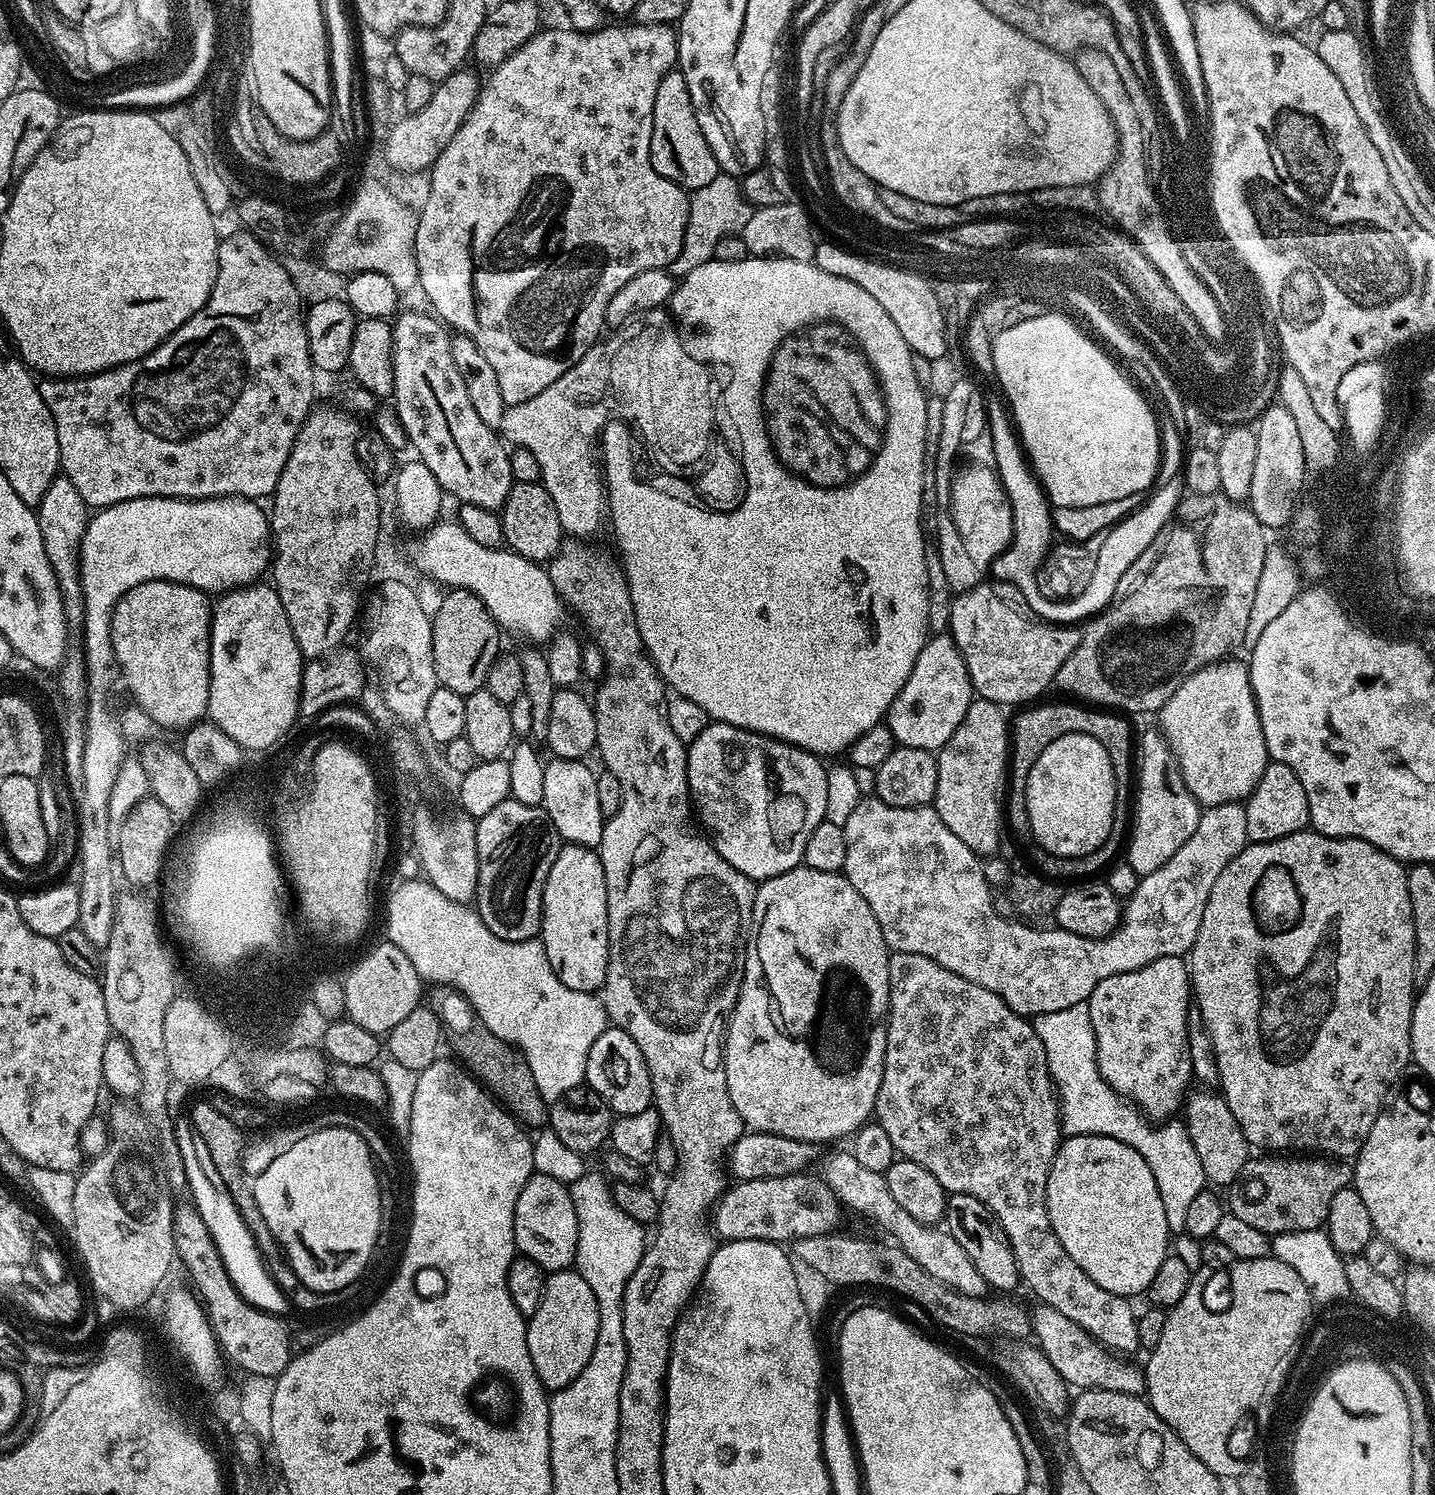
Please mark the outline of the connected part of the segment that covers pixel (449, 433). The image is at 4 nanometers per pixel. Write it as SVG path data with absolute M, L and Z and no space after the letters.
M427 311L403 312L391 321L394 366L394 390L391 399L396 400L396 416L416 451L413 453L430 470L430 474L438 478L440 489L447 495L449 492L450 495L457 496L461 505L473 504L499 510L503 508L514 483L509 449L505 441L490 426L486 426L486 422L482 422L482 418L478 418L478 413L474 411L474 406L466 394L466 382L462 382L458 366L454 366L449 329Z

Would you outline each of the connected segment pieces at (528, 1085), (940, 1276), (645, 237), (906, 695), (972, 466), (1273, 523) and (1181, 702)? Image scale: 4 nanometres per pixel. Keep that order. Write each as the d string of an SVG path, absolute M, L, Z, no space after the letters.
M440 986L433 987L431 991L434 999L441 999L440 1008L438 1007L440 1027L447 1047L448 1044L452 1047L451 1055L471 1072L521 1125L529 1129L545 1127L548 1124L550 1104L542 1098L542 1094L538 1094L538 1082L534 1082L534 1074L530 1074L530 1066L524 1055L502 1038L495 1036L476 1017L476 1011L472 1009L470 1002L461 992L445 991Z
M851 1150L828 1152L825 1156L823 1153L818 1160L818 1168L819 1166L820 1179L845 1209L853 1208L858 1215L873 1220L882 1231L889 1232L892 1235L891 1243L904 1250L910 1258L914 1258L928 1274L964 1295L989 1295L988 1283L984 1281L982 1274L978 1274L974 1262L970 1262L970 1254L966 1254L966 1250L962 1250L962 1246L958 1246L956 1239L943 1227L918 1222L918 1218L912 1217L903 1206L898 1206L894 1194L890 1194L890 1186L886 1186L884 1173L861 1166Z
M628 23L625 28L601 26L595 32L577 32L571 26L548 29L545 27L538 31L518 51L510 54L510 58L506 58L487 73L488 80L486 76L480 89L480 96L476 99L476 104L470 110L468 117L464 119L464 125L458 130L458 134L454 134L454 138L450 138L446 150L442 150L442 154L438 154L438 158L430 169L430 196L426 201L426 206L420 212L416 234L416 261L420 275L418 288L419 291L424 291L425 298L432 303L433 309L431 308L431 311L449 329L469 336L478 346L478 350L482 350L486 362L490 362L490 366L494 366L494 374L498 378L498 386L502 390L505 405L526 402L530 398L534 398L534 394L542 394L542 390L546 390L546 386L550 386L550 382L558 382L558 378L562 378L562 374L566 374L566 370L574 367L584 357L585 352L601 339L600 327L605 327L604 315L610 306L610 298L614 298L614 294L618 294L618 290L622 290L622 286L626 286L626 282L630 282L630 278L638 278L638 274L642 274L642 270L671 269L674 258L678 258L678 254L682 254L682 242L686 238L686 226L688 225L689 193L674 182L662 178L662 174L658 174L658 170L654 170L654 166L650 162L650 138L654 134L654 94L658 94L658 82L662 82L665 74L677 67L678 32L675 27L667 24Z
M932 634L922 646L922 654L918 654L910 678L906 678L906 686L902 686L898 698L894 698L889 706L886 723L899 747L921 748L935 753L944 747L954 730L958 730L973 699L970 674L958 646L951 635Z
M987 434L975 436L966 445L967 452L968 465L961 472L959 469L953 475L950 485L952 521L958 534L962 537L962 542L966 545L971 560L981 570L988 570L991 569L992 563L1010 546L1012 531L1014 530L1014 518L1008 495L996 469L991 436Z
M1279 402L1273 403L1272 408L1266 410L1264 420L1255 425L1255 430L1258 438L1258 458L1254 461L1254 475L1246 503L1260 524L1265 529L1272 530L1282 527L1284 523L1287 525L1298 507L1296 495L1304 484L1304 476L1306 477L1302 438L1290 410L1286 410Z
M1220 664L1219 668L1198 669L1194 675L1184 679L1182 686L1178 686L1178 690L1158 713L1159 731L1164 733L1172 747L1176 764L1180 767L1180 773L1190 794L1204 808L1247 801L1254 786L1258 786L1258 778L1262 778L1270 762L1262 734L1262 722L1256 709L1256 699L1246 678L1247 672L1236 664Z

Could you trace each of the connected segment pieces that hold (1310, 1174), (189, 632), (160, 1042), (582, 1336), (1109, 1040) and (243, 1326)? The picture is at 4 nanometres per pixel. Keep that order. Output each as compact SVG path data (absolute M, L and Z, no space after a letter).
M1292 1154L1265 1157L1249 1159L1245 1164L1228 1208L1236 1217L1269 1236L1321 1229L1327 1223L1334 1194L1349 1187L1354 1178L1353 1165L1340 1158Z
M147 580L134 586L112 609L110 635L119 675L123 683L128 683L134 704L152 719L153 725L187 730L205 719L210 698L212 610L209 593L169 580Z
M121 892L117 895L116 898L116 914L114 918L114 925L111 927L110 932L110 941L107 942L107 946L103 949L102 952L102 975L101 973L101 988L103 990L103 1002L106 1005L106 1016L108 1020L108 1025L111 1028L111 1031L118 1035L121 1039L125 1040L127 1044L131 1048L131 1053L134 1054L134 1060L138 1065L139 1070L139 1094L136 1097L136 1104L139 1108L139 1111L150 1120L153 1120L156 1126L169 1131L171 1129L171 1121L167 1119L165 1120L166 1116L166 1106L168 1104L168 1096L170 1094L170 1082L172 1083L172 1075L169 1070L168 1059L166 1058L166 1050L165 1050L165 1016L166 1010L169 1009L170 1002L175 999L176 997L176 990L174 990L176 986L176 980L174 978L174 966L172 964L172 960L170 958L170 954L167 948L164 946L160 934L158 932L158 928L156 926L156 918L158 916L158 908L156 905L151 904L151 902L142 897L142 896L134 896L130 892Z
M575 1270L551 1273L544 1281L542 1302L538 1302L538 1310L534 1310L534 1314L527 1317L527 1321L526 1346L530 1346L530 1362L534 1362L534 1370L538 1370L538 1378L544 1383L545 1389L555 1390L570 1386L570 1382L574 1382L574 1378L578 1378L578 1374L586 1370L586 1362L590 1362L590 1354L594 1354L594 1342L598 1342L598 1302L594 1298L594 1290L590 1290L590 1285L586 1283L586 1278L582 1278Z
M1167 956L1138 970L1114 974L1094 986L1086 1003L1094 1026L1096 1061L1102 1078L1106 1078L1108 1085L1120 1096L1127 1096L1149 1120L1163 1122L1175 1117L1181 1111L1186 1091L1194 1080L1192 1059L1188 1053L1189 965L1179 956Z
M177 1207L173 1211L172 1237L176 1243L175 1255L179 1263L180 1260L184 1263L184 1268L192 1279L191 1287L200 1304L203 1305L208 1324L212 1327L212 1333L216 1336L221 1353L231 1363L233 1360L241 1368L241 1373L280 1376L294 1355L289 1329L284 1329L284 1320L279 1315L256 1309L238 1292L226 1272L226 1266L223 1265L222 1257L218 1254L218 1247L214 1244L210 1232L206 1230L197 1208Z

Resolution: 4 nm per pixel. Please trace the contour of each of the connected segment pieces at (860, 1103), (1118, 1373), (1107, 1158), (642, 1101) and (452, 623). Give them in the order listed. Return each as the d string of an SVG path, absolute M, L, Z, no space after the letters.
M801 866L786 870L786 874L778 874L769 880L759 881L756 889L756 897L754 898L750 932L754 937L754 956L756 952L756 960L760 964L752 965L752 962L745 963L744 979L740 981L740 993L736 999L736 1005L732 1007L732 1011L727 1017L726 1031L722 1041L726 1090L730 1090L730 1102L734 1102L734 1110L738 1110L738 1114L744 1119L745 1125L754 1132L782 1134L786 1138L805 1140L817 1146L823 1145L823 1140L840 1140L843 1136L844 1139L851 1137L853 1132L857 1132L860 1127L873 1119L876 1110L878 1090L882 1086L882 1070L884 1069L884 1059L886 1058L886 1034L888 1033L888 1003L890 1002L890 962L888 961L890 949L887 942L882 938L882 926L878 926L878 918L874 918L874 910L870 910L866 898L862 898L862 894L858 894L858 890L854 890L854 886L850 886L850 882L843 874L827 872L826 870L814 870L813 868Z
M1037 1303L1031 1317L1031 1335L1041 1352L1050 1358L1050 1366L1062 1374L1062 1378L1076 1390L1114 1390L1122 1394L1140 1396L1144 1392L1144 1370L1138 1363L1127 1364L1123 1355L1117 1354L1100 1344L1090 1333L1082 1330L1066 1314L1058 1314L1054 1306Z
M1070 1136L1061 1139L1060 1148L1056 1151L1054 1162L1050 1166L1050 1174L1046 1182L1046 1210L1050 1218L1050 1224L1058 1242L1062 1242L1062 1250L1102 1286L1102 1290L1110 1290L1110 1294L1118 1294L1125 1298L1133 1298L1139 1294L1147 1293L1150 1282L1154 1282L1154 1274L1158 1274L1158 1268L1170 1254L1170 1233L1166 1222L1166 1206L1162 1206L1162 1194L1158 1194L1158 1182L1154 1182L1154 1174L1150 1174L1150 1166L1138 1150L1126 1146L1126 1142L1118 1142L1118 1138L1106 1138L1105 1136Z
M609 1026L602 1034L598 1034L598 1042L590 1046L590 1054L586 1058L587 1087L604 1099L606 1106L616 1116L639 1114L641 1110L653 1107L652 1079L646 1066L646 1058L642 1058L642 1050L638 1050L638 1042L626 1034L626 1030Z
M464 588L451 589L445 595L442 606L439 607L436 616L431 617L433 630L433 668L437 672L437 682L439 687L454 690L454 694L466 697L474 694L474 690L484 687L486 674L494 662L494 658L500 655L502 645L500 636L502 629L496 620L486 610L486 606L481 602L480 597L473 592L467 592Z

